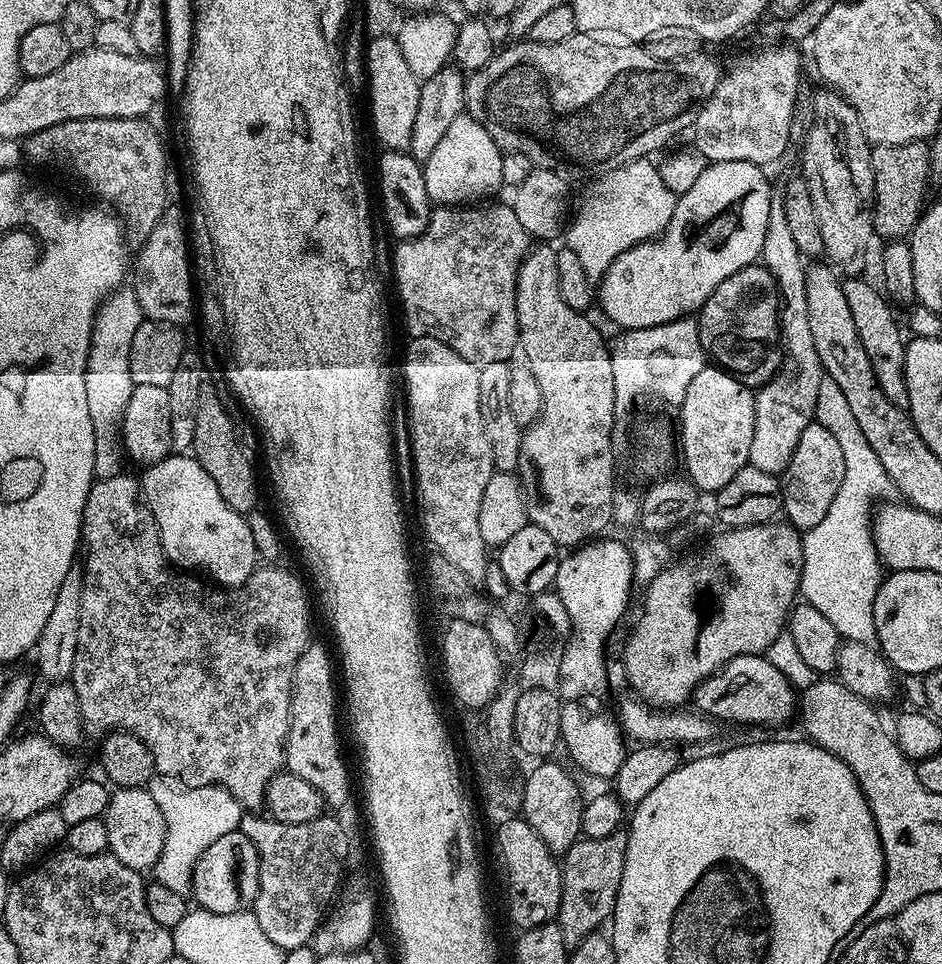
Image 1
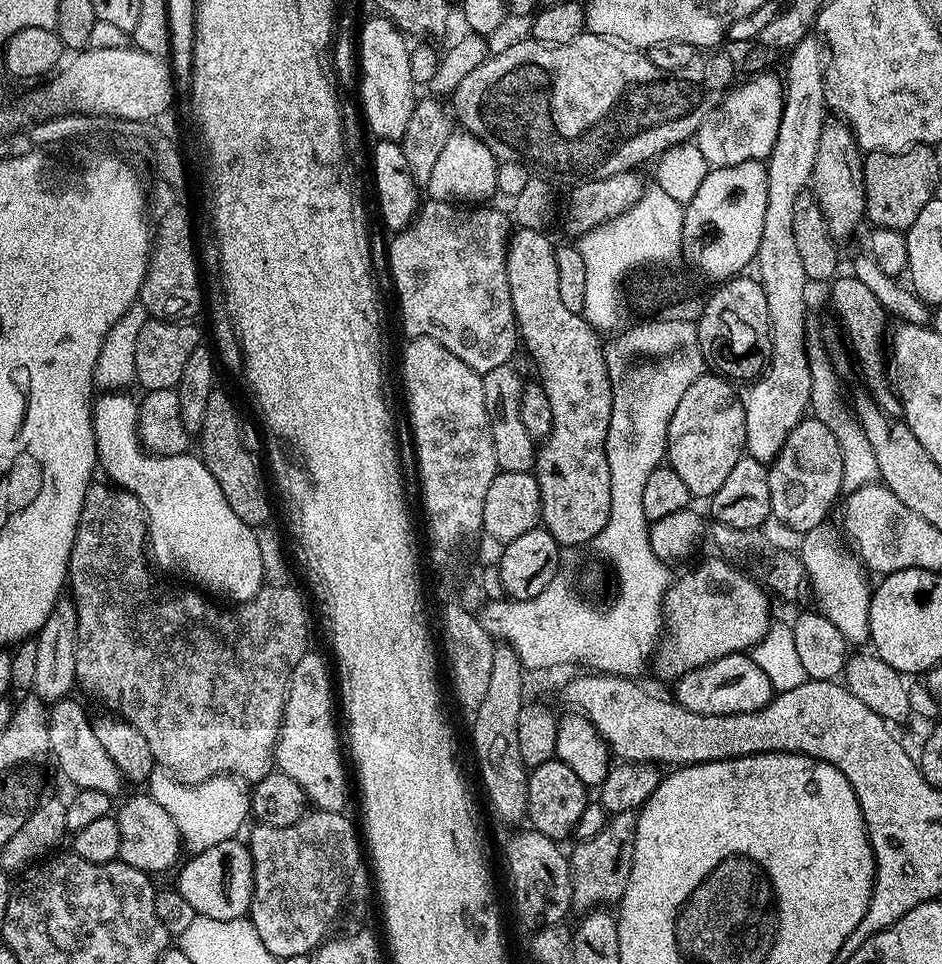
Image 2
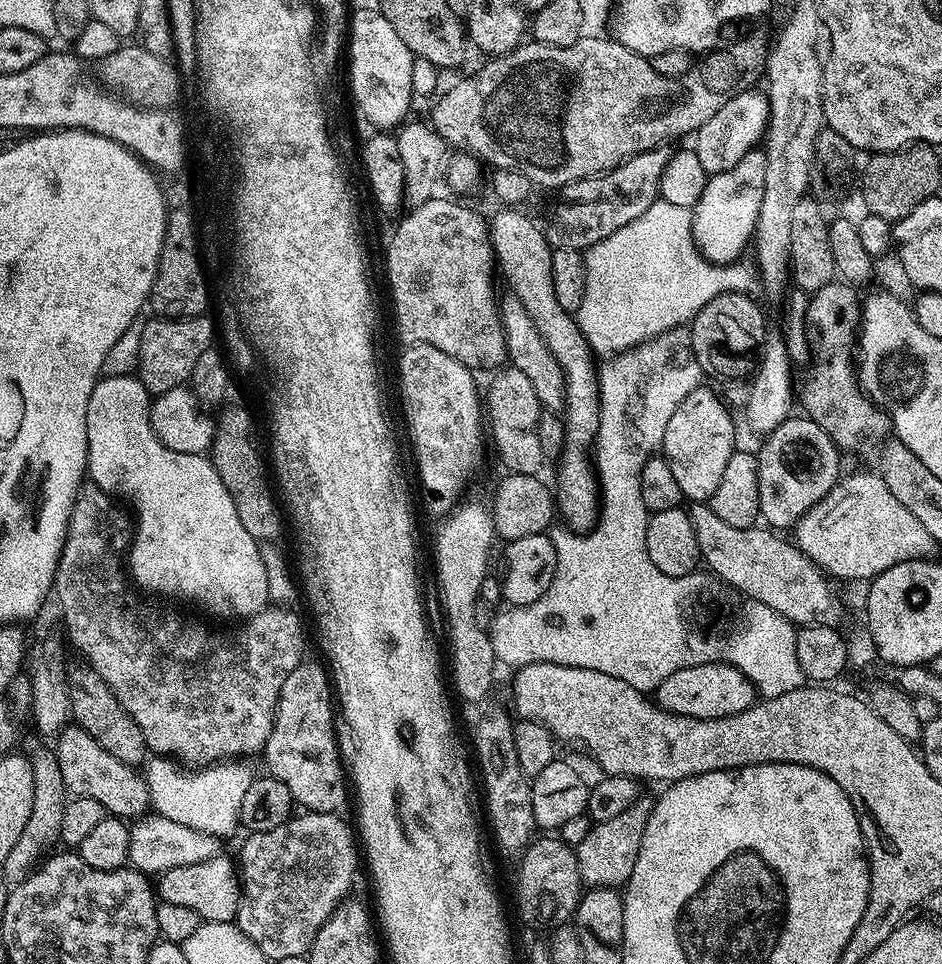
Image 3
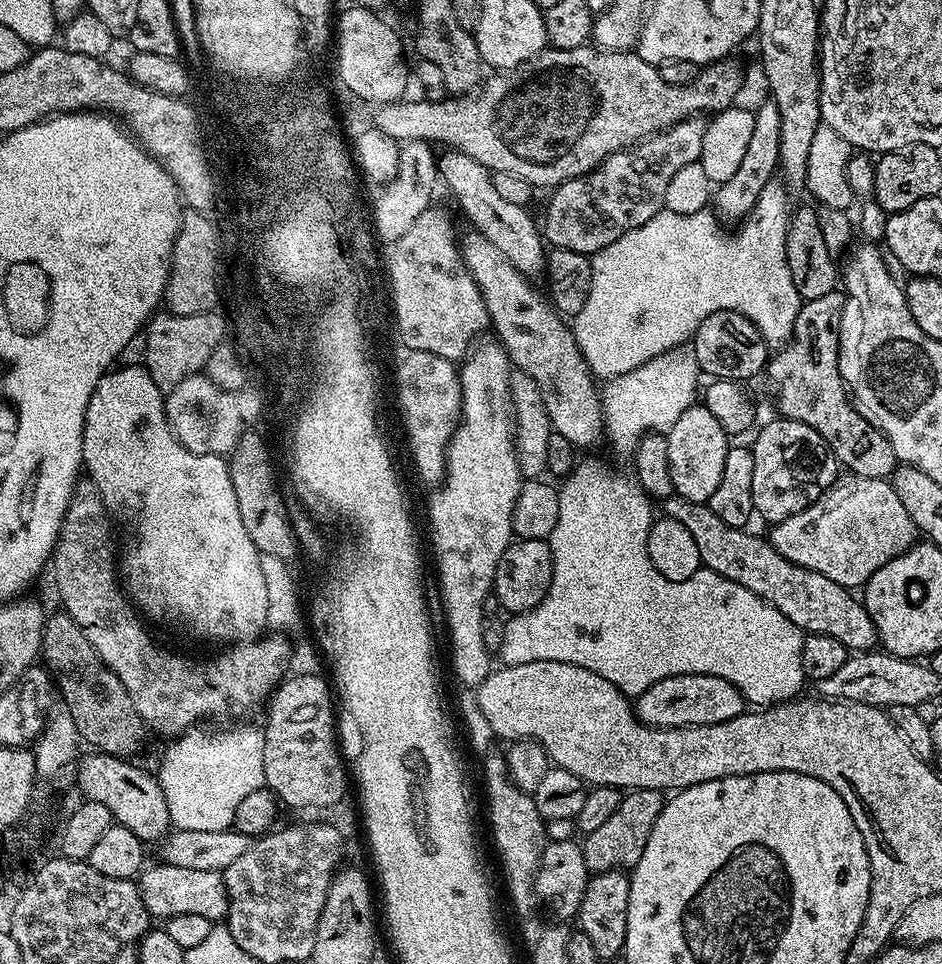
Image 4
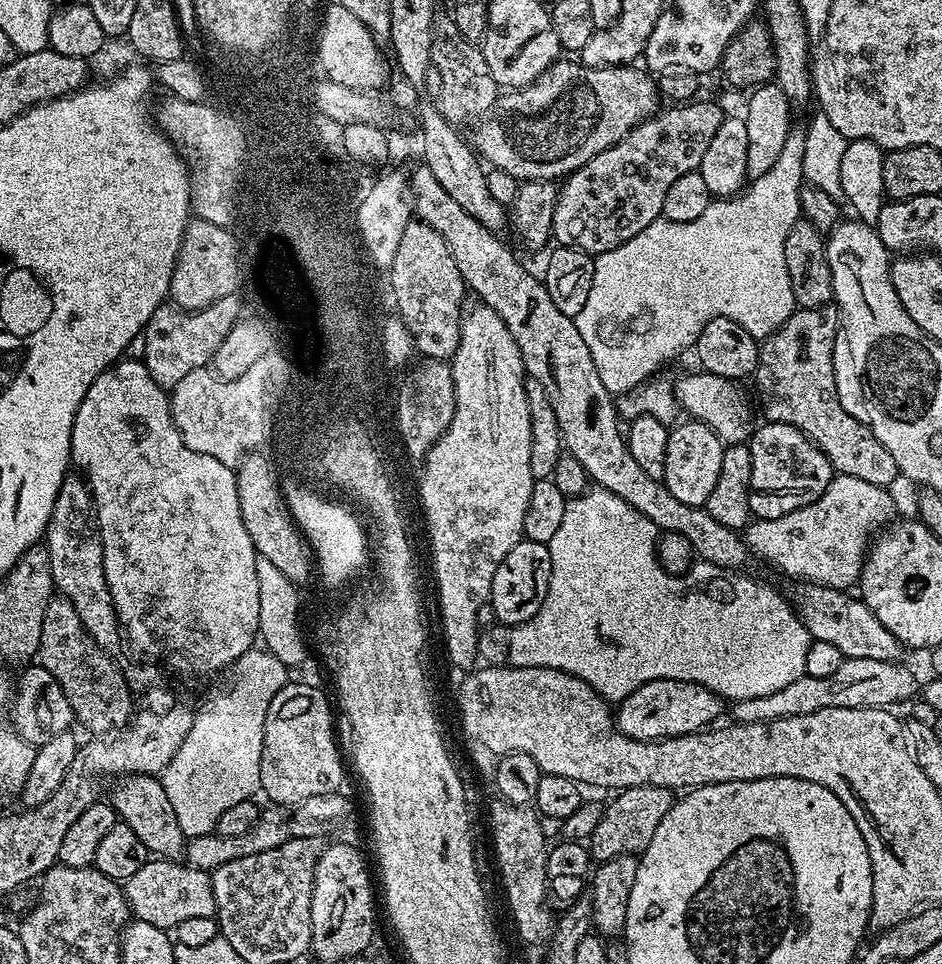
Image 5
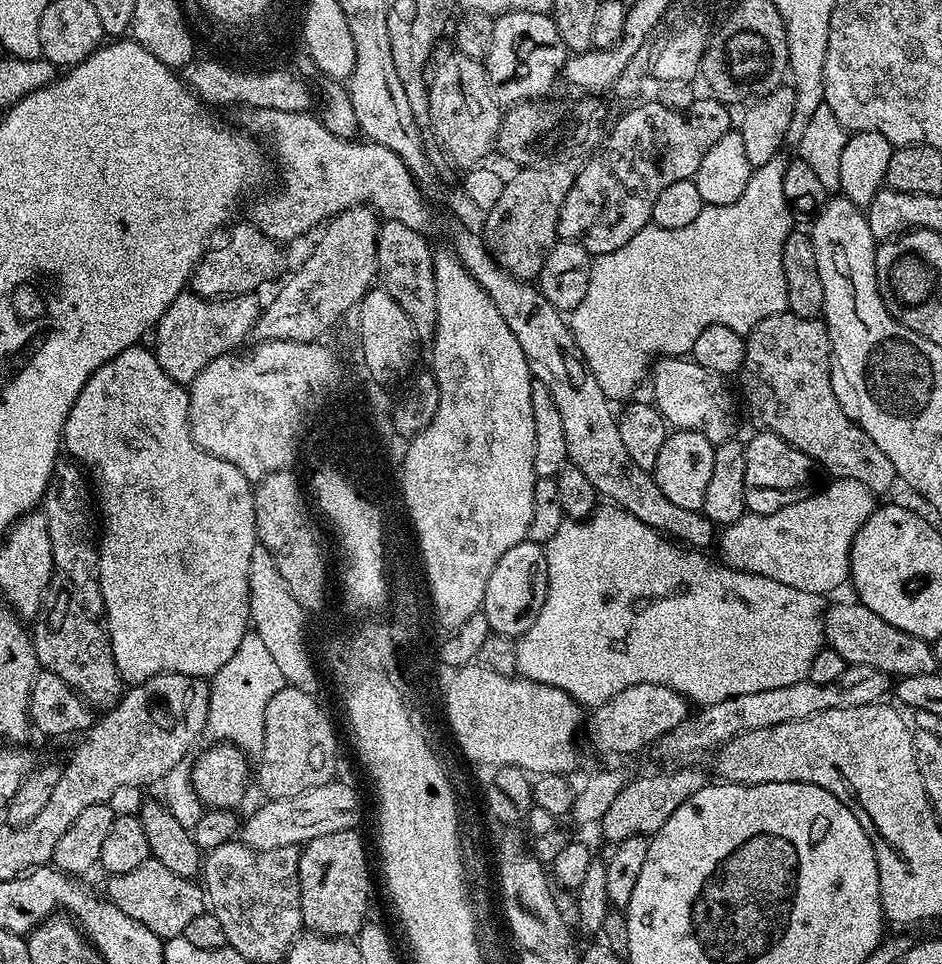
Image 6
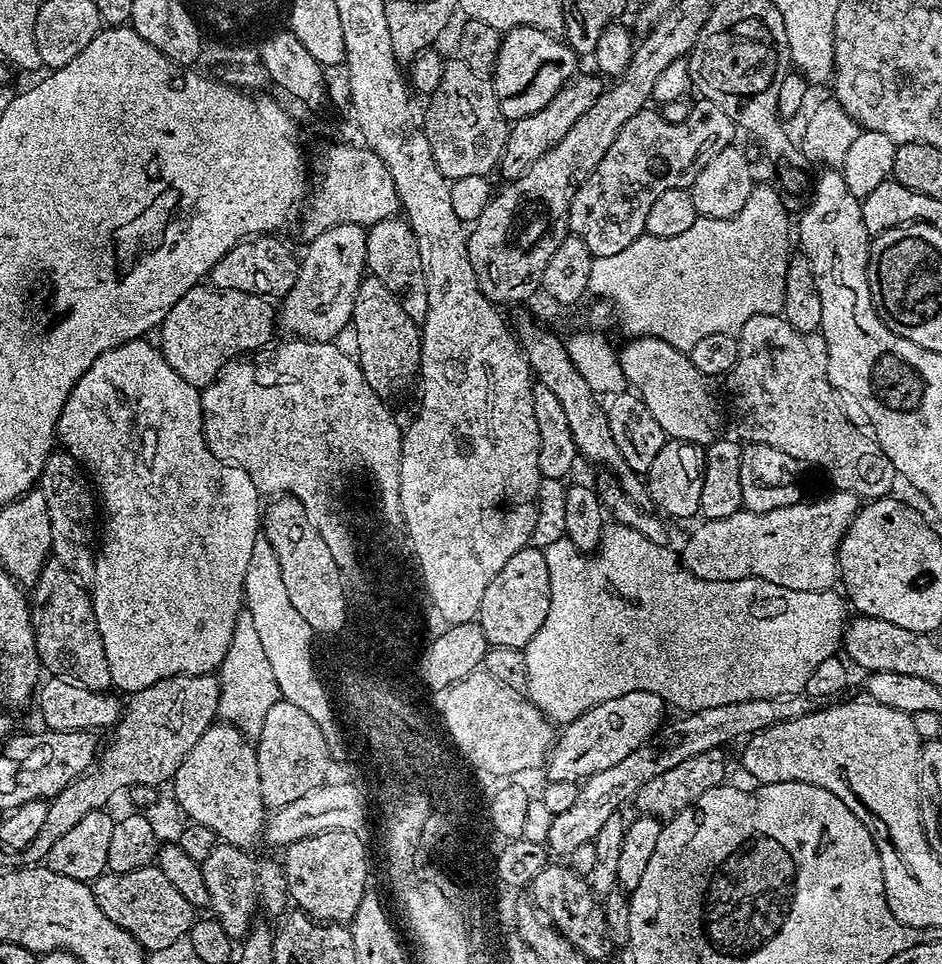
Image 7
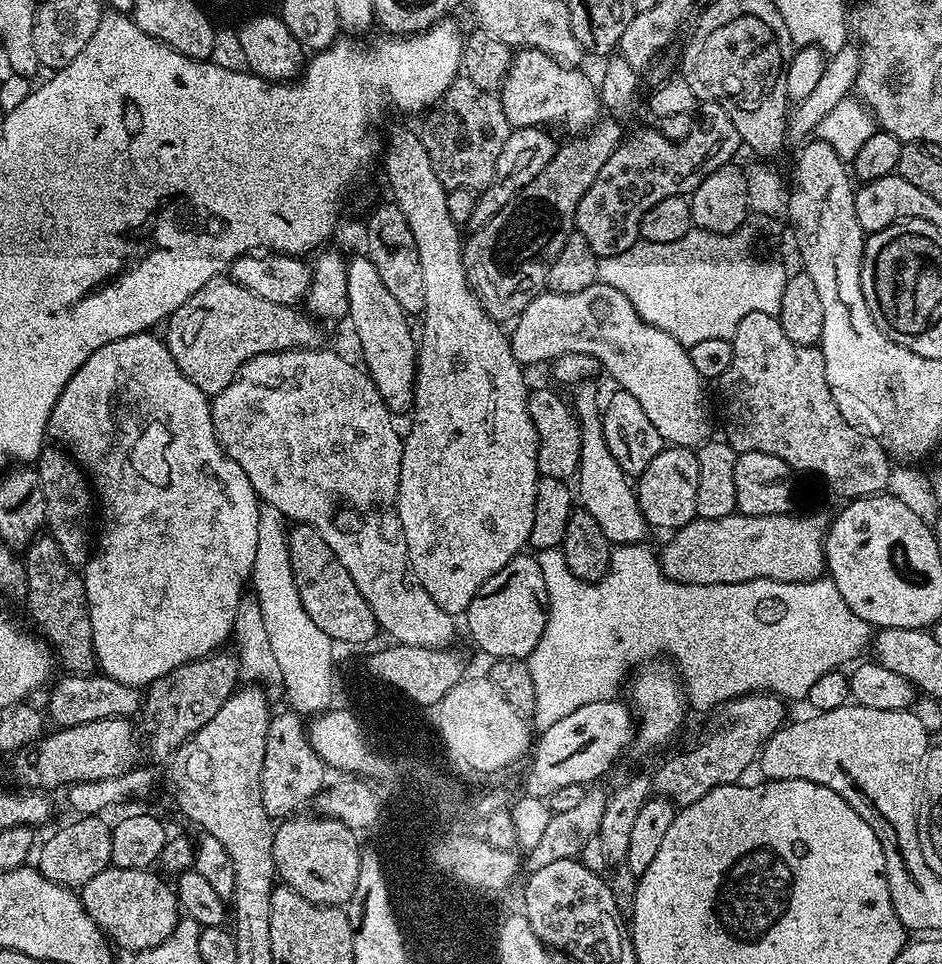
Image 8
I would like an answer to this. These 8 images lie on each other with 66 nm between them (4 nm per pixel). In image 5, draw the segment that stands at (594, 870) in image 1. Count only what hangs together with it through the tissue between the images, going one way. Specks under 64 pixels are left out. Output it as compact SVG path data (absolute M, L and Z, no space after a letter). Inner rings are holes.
M649 784L623 789L613 796L616 797L607 801L598 826L594 826L590 841L590 856L596 862L644 852L650 846L650 838L654 838L654 830L658 830L658 822L666 818L674 803L673 789Z

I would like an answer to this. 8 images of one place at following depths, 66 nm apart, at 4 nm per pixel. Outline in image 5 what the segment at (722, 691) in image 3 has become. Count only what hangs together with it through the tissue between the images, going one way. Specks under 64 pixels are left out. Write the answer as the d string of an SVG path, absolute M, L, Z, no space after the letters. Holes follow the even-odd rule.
M651 680L642 686L638 686L638 690L630 693L625 700L619 701L618 707L614 712L614 719L620 732L630 738L635 740L664 740L668 736L685 736L691 732L707 729L719 721L716 719L723 712L725 715L725 701L717 692L712 692L706 686L695 684L694 682L686 682L685 680Z

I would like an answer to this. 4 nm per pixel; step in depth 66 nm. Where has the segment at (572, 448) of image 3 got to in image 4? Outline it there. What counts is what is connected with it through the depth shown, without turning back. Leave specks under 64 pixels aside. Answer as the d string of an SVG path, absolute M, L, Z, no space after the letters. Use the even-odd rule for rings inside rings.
M455 150L445 153L438 160L438 176L443 187L445 184L452 191L457 206L472 223L469 225L481 232L486 242L494 242L495 248L504 255L506 262L510 262L510 266L517 268L524 277L532 278L535 272L543 273L546 268L546 244L537 221L535 224L528 213L529 209L503 199L495 190L493 173L482 166L482 162L474 162L474 158Z

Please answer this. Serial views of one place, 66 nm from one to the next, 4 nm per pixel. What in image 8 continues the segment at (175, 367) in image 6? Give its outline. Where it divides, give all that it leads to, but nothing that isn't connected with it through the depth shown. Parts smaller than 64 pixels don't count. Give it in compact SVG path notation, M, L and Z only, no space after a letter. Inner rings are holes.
M221 274L206 282L206 286L198 290L198 294L186 298L186 302L182 302L182 306L178 306L178 310L174 310L174 314L167 317L166 343L174 362L178 362L178 370L182 370L182 374L186 374L186 378L190 378L190 382L194 382L198 390L202 390L211 398L226 390L226 386L230 386L232 381L241 375L243 368L240 367L243 364L245 367L258 354L285 352L291 348L315 348L321 343L321 325L303 311L296 311L300 310L292 306L266 302L266 298L246 290L238 282Z

